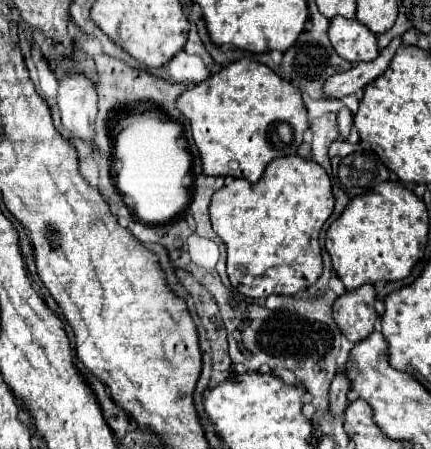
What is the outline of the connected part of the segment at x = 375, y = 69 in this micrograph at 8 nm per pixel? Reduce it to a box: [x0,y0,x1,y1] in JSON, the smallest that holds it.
[325,37,401,99]

